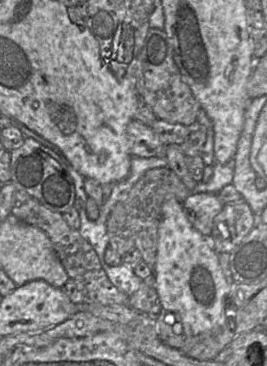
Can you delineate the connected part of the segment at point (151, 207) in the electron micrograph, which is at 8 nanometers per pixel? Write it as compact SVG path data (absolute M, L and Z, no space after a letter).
M169 167L147 170L133 185L124 200L119 201L110 212L106 229L111 246L120 256L136 248L142 259L151 267L155 265L158 243L158 226L162 218L162 206L169 198L183 203L191 193L179 177Z

